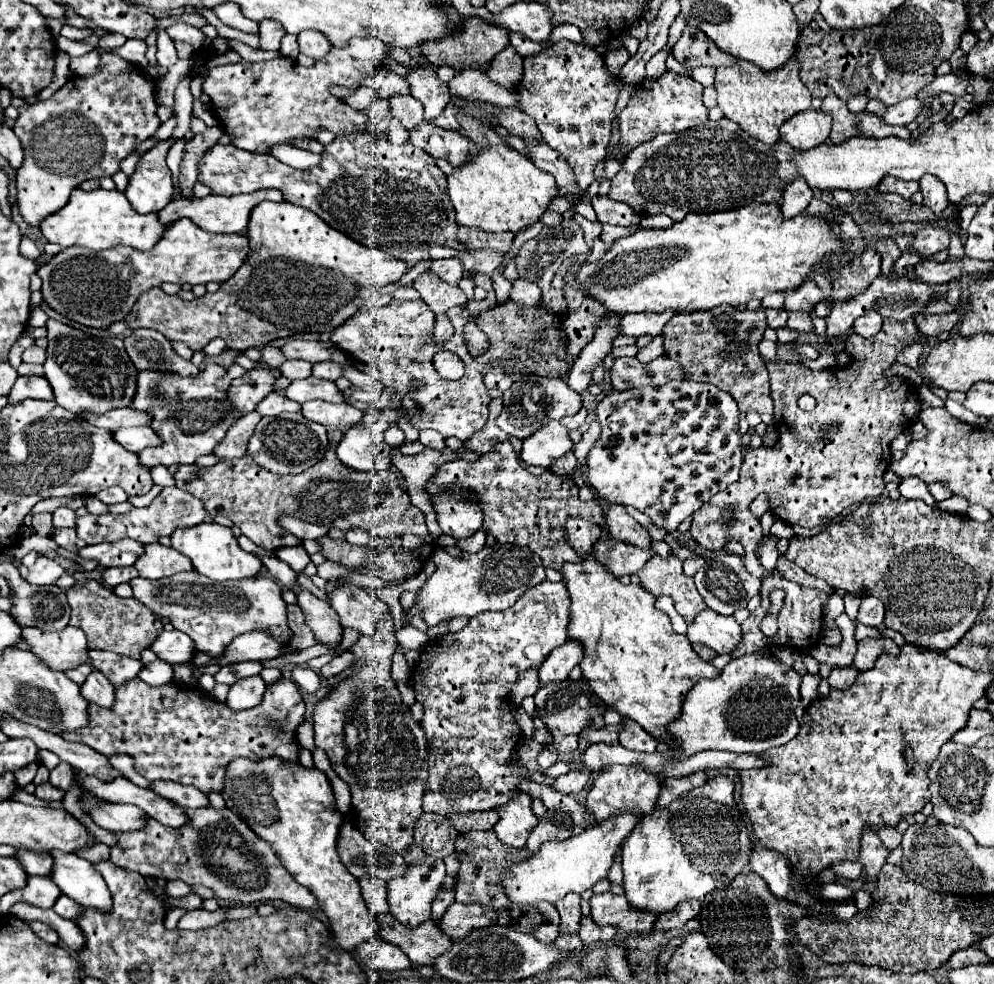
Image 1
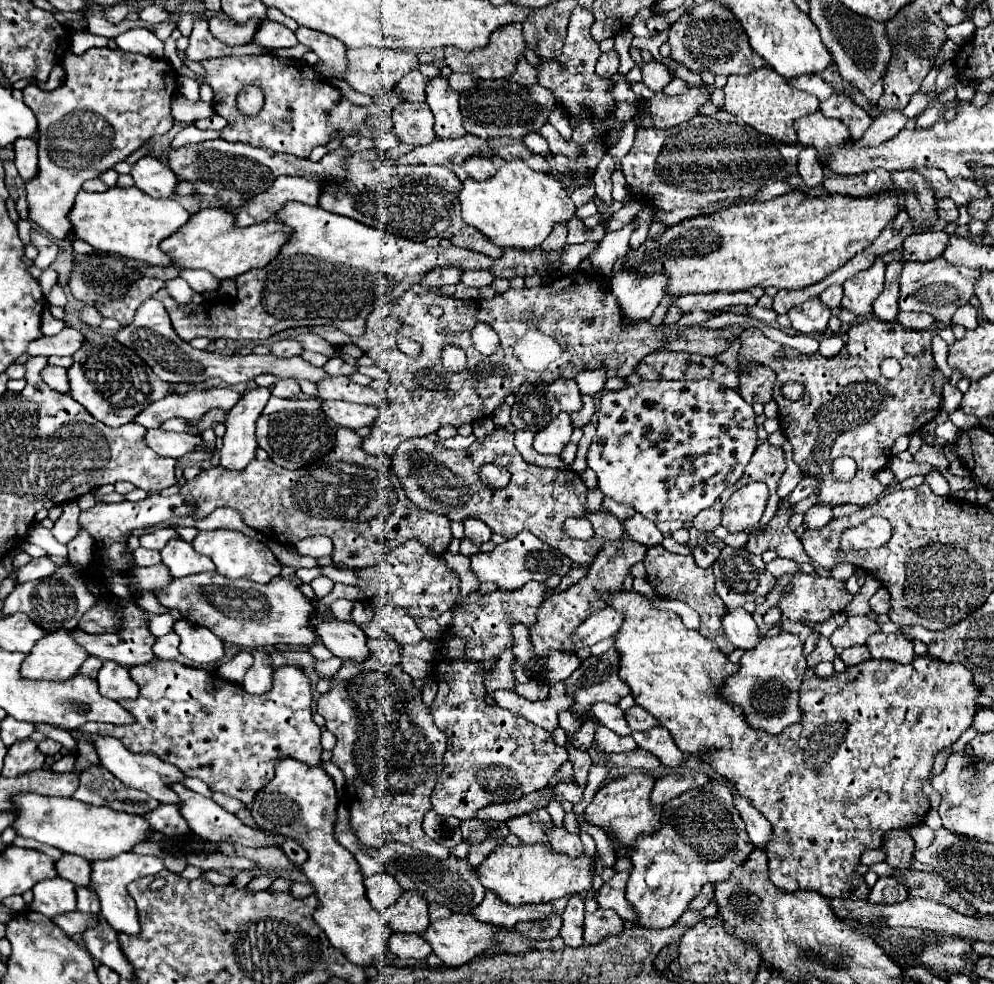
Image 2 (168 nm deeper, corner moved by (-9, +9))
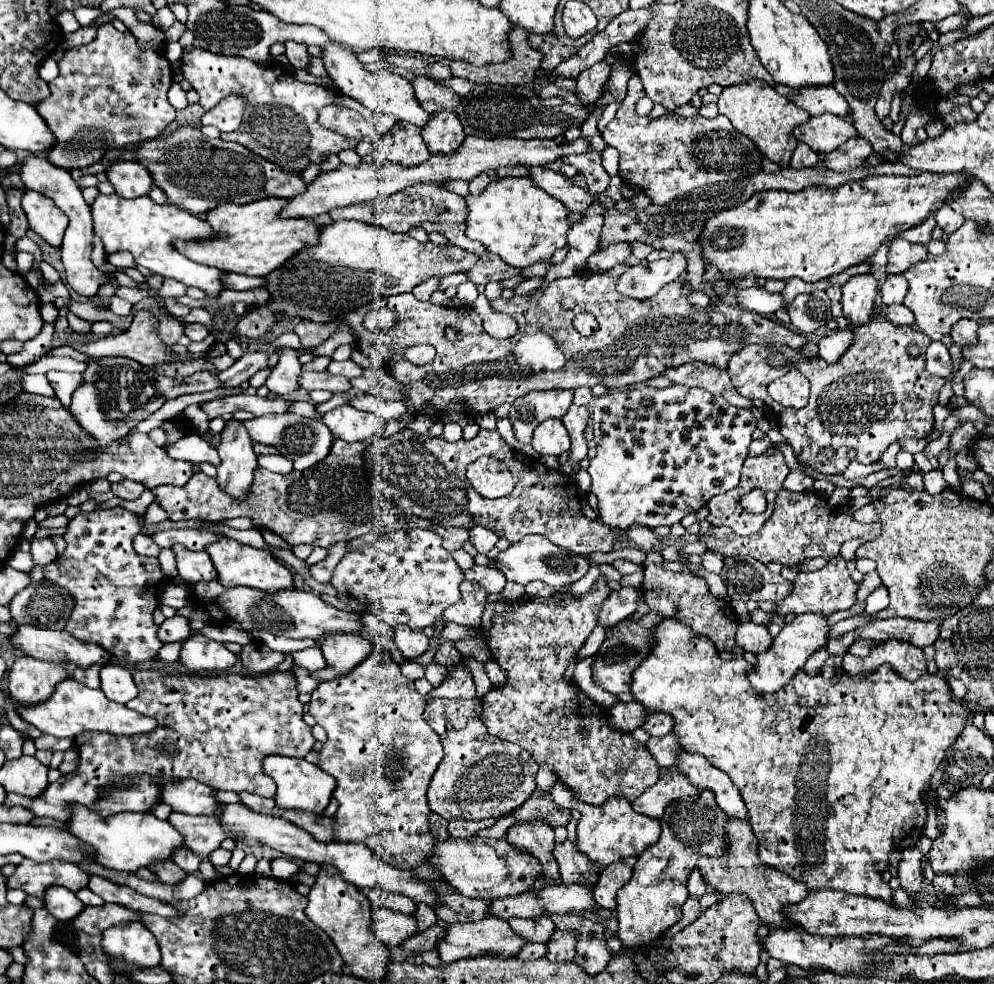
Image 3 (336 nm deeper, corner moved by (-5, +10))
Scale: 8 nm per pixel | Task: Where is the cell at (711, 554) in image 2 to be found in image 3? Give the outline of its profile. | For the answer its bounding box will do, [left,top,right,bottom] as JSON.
[701,551,723,573]

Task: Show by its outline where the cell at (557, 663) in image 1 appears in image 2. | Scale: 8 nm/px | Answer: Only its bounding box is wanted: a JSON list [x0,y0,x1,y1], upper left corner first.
[575,608,623,650]

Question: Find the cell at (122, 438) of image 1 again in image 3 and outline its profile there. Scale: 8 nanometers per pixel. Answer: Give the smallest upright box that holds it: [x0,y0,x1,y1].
[165,433,219,465]

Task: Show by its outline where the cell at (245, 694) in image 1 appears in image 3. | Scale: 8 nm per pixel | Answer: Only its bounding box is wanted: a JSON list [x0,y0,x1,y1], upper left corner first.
[239,641,285,675]

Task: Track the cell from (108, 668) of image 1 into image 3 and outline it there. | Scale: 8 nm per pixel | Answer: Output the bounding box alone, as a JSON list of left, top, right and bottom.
[45,507,163,665]

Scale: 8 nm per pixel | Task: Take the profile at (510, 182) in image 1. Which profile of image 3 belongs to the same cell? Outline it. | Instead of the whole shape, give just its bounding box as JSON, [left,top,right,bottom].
[467,177,567,269]

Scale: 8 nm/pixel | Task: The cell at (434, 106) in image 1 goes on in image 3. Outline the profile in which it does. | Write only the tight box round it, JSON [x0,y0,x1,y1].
[421,111,465,153]

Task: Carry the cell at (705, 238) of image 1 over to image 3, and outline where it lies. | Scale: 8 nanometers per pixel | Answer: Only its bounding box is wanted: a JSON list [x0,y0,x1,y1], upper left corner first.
[699,173,967,283]

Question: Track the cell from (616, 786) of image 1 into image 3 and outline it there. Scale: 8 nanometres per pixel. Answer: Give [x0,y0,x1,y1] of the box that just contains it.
[550,782,661,865]

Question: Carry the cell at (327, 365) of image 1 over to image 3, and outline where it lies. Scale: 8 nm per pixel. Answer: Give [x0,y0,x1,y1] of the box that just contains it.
[327,361,363,379]

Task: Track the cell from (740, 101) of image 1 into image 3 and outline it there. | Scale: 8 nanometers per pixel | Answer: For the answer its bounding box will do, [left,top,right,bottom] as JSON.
[717,81,811,167]

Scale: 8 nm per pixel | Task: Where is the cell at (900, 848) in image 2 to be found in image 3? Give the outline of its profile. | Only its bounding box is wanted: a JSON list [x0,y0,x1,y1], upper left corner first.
[897,847,923,893]

